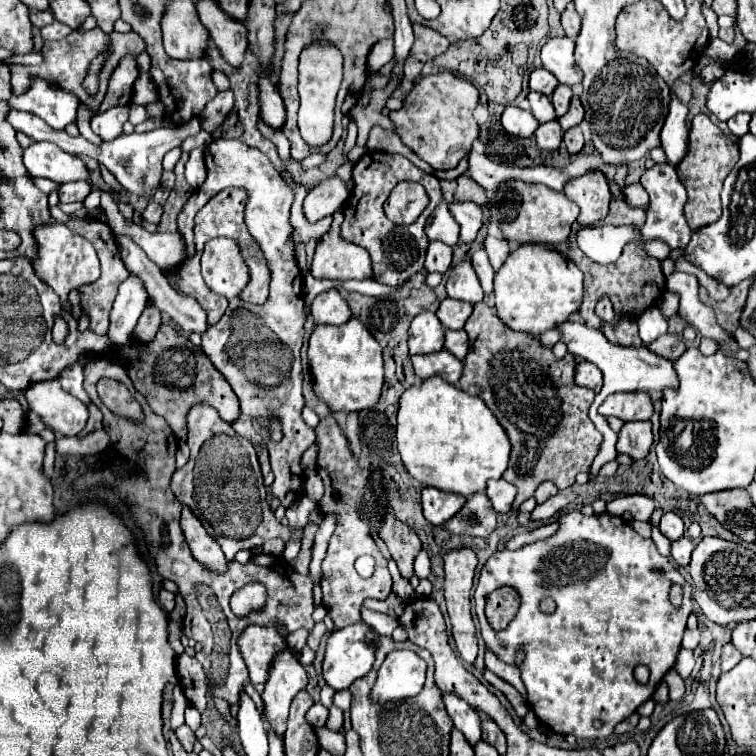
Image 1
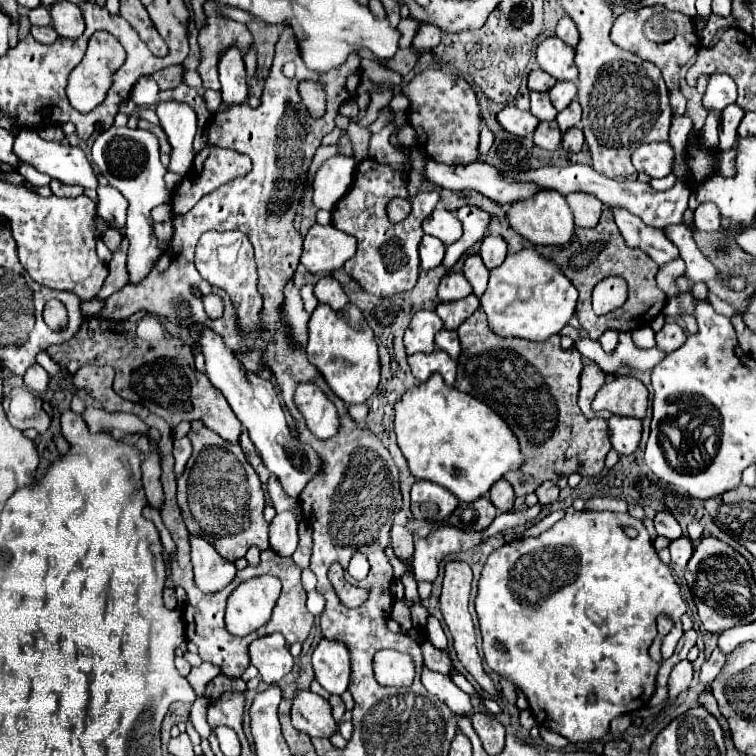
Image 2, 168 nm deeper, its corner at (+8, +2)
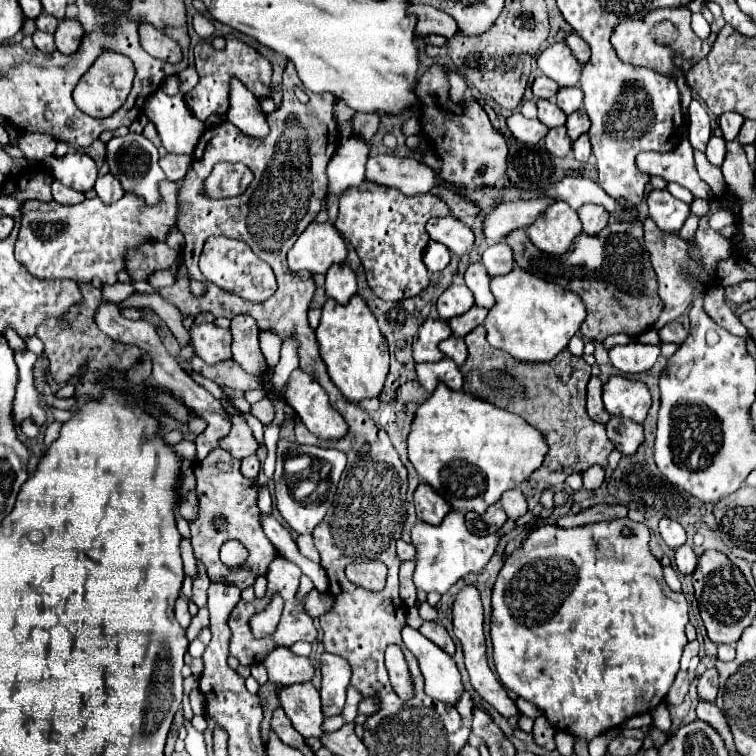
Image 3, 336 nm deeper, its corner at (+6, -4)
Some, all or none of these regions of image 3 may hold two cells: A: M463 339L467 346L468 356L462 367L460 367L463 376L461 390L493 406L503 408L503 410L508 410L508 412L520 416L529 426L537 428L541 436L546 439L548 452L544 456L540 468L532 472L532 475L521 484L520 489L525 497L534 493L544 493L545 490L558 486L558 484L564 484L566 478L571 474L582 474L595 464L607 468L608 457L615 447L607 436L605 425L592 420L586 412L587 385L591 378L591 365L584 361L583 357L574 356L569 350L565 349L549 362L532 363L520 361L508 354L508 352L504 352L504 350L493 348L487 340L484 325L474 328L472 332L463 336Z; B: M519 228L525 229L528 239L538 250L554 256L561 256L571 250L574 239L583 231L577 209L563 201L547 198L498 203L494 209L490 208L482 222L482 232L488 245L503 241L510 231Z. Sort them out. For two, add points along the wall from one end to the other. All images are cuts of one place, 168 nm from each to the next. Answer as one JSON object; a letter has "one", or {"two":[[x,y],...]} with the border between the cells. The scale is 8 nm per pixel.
{"A":"one","B":{"two":[[554,202],[550,203],[525,229]]}}

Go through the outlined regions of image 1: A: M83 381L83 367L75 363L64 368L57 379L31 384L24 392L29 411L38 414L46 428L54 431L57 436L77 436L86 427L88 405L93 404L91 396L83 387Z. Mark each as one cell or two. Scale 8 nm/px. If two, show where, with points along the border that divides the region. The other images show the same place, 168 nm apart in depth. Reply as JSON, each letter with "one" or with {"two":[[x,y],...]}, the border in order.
{"A":{"two":[[57,378],[57,381],[65,389],[87,405]]}}

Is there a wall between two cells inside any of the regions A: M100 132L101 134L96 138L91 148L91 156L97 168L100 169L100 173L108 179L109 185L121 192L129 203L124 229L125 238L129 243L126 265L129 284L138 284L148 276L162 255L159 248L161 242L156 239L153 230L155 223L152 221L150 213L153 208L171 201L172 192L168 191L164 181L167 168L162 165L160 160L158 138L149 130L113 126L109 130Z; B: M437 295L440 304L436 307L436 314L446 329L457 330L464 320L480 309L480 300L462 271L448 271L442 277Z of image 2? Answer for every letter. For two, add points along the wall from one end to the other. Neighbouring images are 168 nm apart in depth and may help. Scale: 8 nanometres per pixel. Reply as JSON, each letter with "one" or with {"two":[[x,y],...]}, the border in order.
{"A":"one","B":{"two":[[472,293],[455,301],[440,303]]}}

